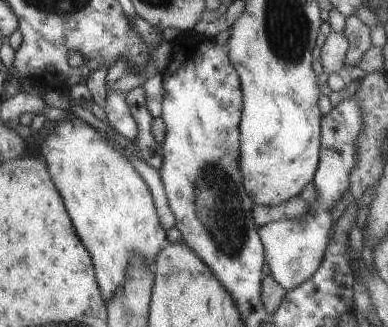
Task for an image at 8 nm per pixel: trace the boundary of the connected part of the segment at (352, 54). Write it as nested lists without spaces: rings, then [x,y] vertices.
[[[348,16],[344,34],[348,39],[348,50],[346,54],[345,64],[347,66],[356,67],[364,58],[364,54],[372,46],[371,28],[364,24],[358,16]]]

